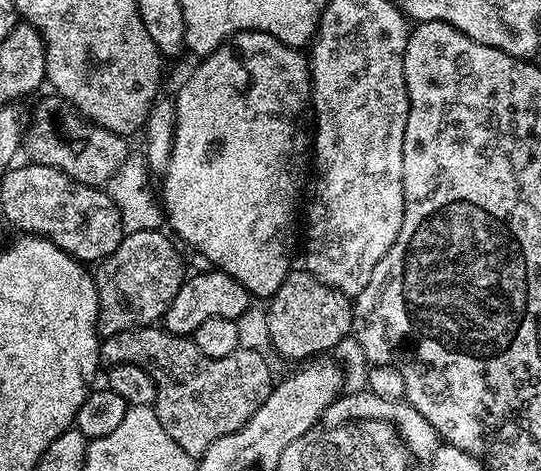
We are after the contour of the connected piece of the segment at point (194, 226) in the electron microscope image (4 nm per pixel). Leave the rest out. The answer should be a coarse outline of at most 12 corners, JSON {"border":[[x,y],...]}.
{"border":[[238,31],[174,96],[162,214],[260,301],[292,270],[309,59]]}

